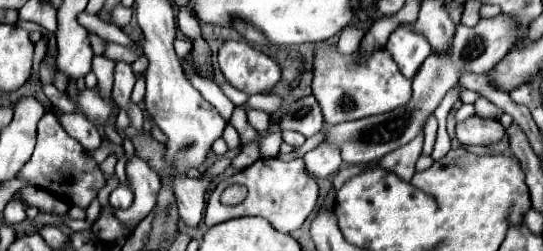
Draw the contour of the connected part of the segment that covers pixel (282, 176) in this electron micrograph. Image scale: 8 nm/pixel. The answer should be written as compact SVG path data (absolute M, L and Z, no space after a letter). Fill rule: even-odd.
M259 159L251 167L227 177L227 179L223 179L209 193L203 223L207 227L213 227L213 225L229 221L229 219L255 215L255 217L267 219L279 233L293 233L295 229L299 229L303 225L307 215L313 211L313 207L317 203L317 191L319 191L319 187L317 187L315 179L307 177L307 173L303 173L303 161L301 159L291 159L291 161ZM233 183L239 183L239 185L247 187L247 191L249 191L247 199L243 203L239 203L239 205L223 205L219 201L219 197Z

